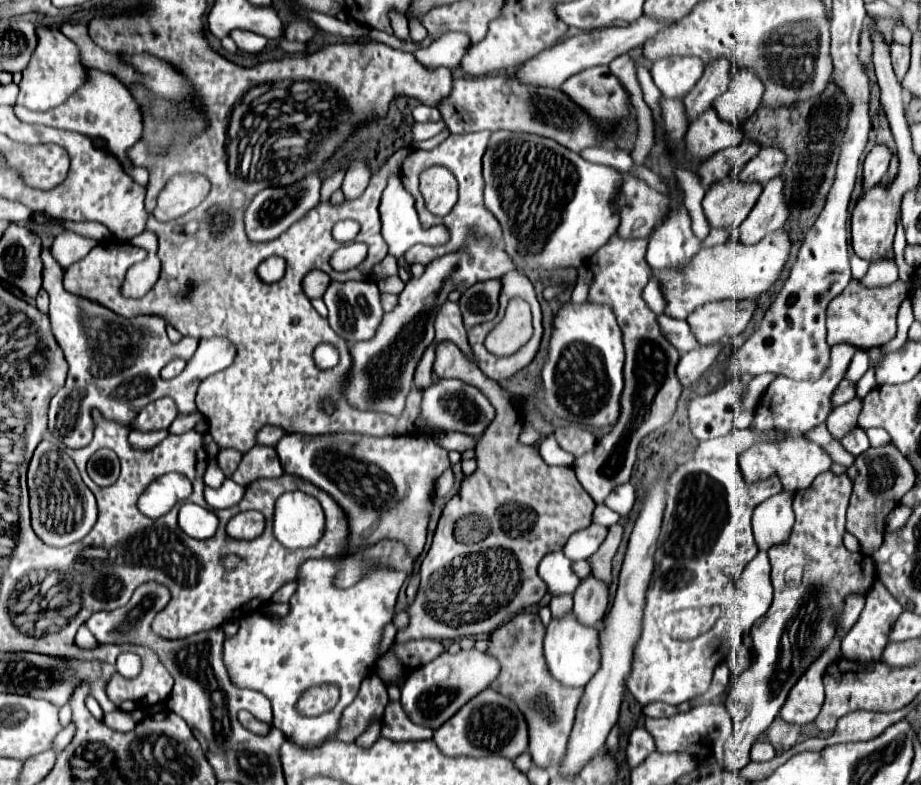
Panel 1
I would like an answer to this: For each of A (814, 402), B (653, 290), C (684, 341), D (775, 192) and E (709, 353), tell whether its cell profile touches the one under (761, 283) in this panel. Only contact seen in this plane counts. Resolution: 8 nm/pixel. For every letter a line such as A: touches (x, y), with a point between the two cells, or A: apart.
A: apart
B: touches (662, 294)
C: touches (674, 317)
D: touches (761, 238)
E: apart

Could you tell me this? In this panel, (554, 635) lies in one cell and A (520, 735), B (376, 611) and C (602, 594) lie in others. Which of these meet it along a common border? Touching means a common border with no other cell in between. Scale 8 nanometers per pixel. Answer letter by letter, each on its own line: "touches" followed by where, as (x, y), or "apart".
A: apart
B: apart
C: touches (581, 622)

